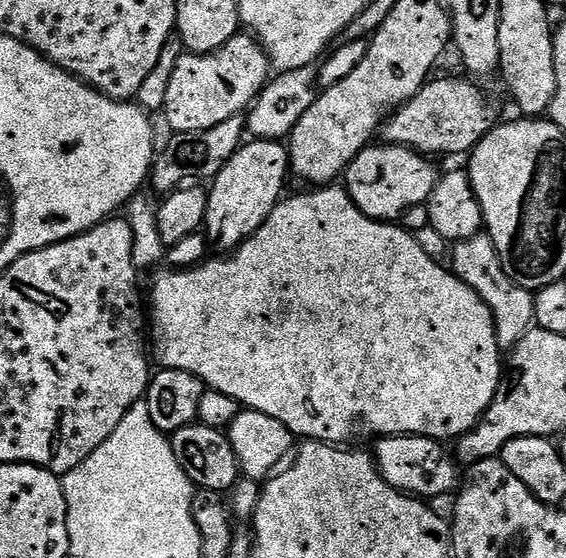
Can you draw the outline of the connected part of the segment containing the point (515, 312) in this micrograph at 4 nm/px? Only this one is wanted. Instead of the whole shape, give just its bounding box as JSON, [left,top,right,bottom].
[449,234,535,350]

